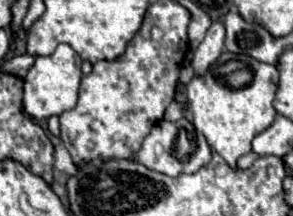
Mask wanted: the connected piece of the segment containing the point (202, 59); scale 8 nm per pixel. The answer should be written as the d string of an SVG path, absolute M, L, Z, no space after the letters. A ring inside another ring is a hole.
M212 23L204 41L196 47L196 51L192 53L192 67L194 67L194 75L202 77L208 67L220 57L220 53L224 51L224 25L222 23Z

